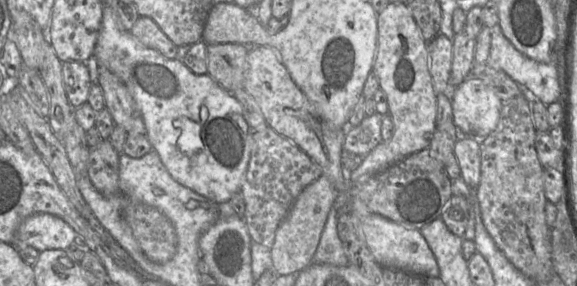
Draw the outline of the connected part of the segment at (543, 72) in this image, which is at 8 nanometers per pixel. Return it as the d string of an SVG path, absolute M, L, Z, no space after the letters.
M499 25L491 30L491 46L487 64L490 68L503 72L520 85L526 94L549 106L560 96L560 77L557 66L550 62L538 62L519 52L504 36Z

